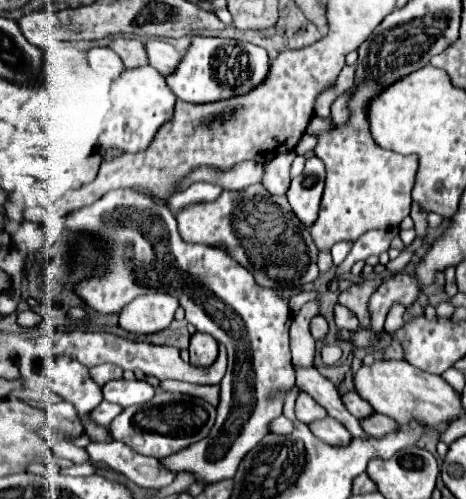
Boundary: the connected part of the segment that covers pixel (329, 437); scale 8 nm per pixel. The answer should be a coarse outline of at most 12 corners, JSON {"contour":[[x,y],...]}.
{"contour":[[330,416],[312,422],[316,438],[332,446],[352,442],[352,434]]}

